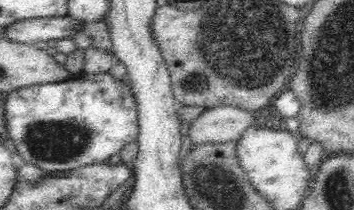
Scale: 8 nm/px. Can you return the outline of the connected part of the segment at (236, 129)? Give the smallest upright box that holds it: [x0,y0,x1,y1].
[188,105,256,145]

